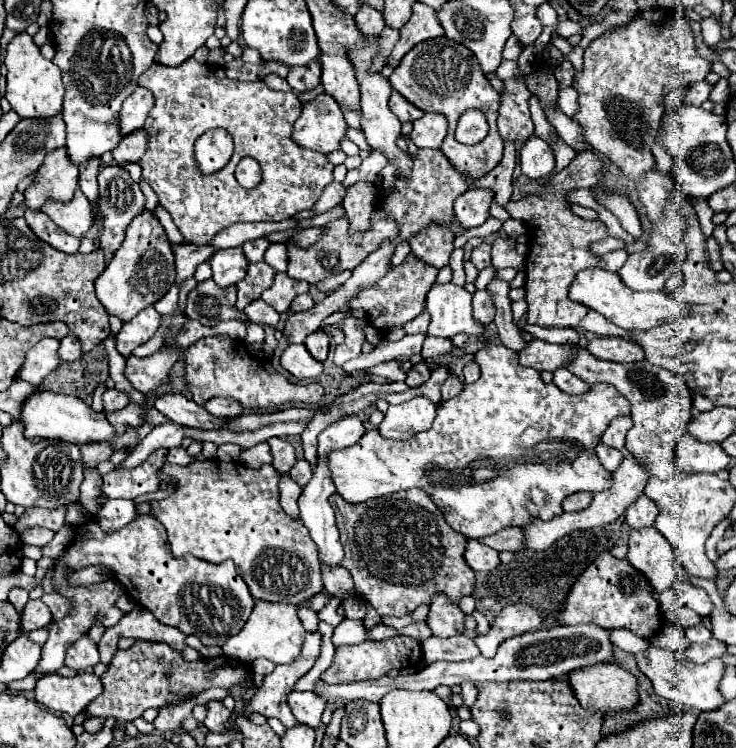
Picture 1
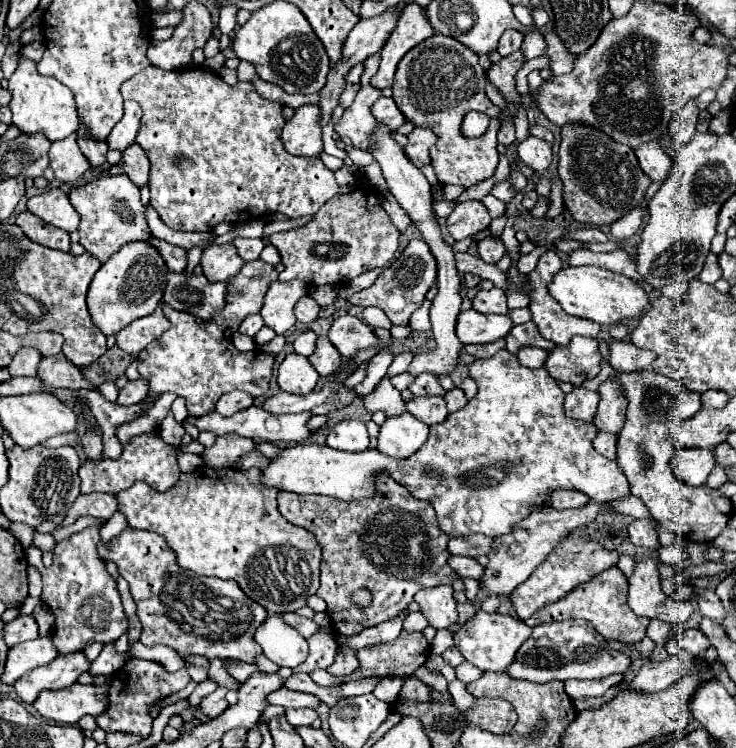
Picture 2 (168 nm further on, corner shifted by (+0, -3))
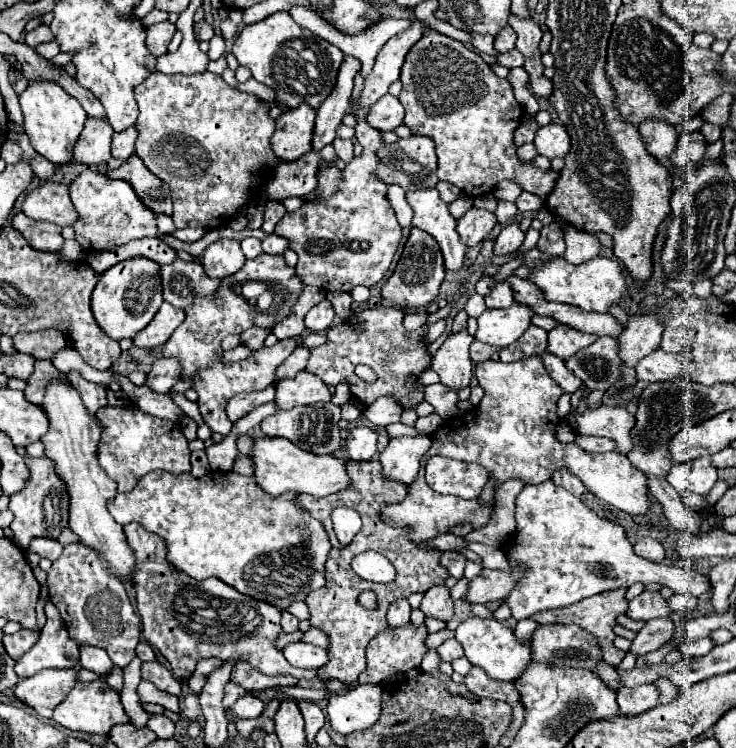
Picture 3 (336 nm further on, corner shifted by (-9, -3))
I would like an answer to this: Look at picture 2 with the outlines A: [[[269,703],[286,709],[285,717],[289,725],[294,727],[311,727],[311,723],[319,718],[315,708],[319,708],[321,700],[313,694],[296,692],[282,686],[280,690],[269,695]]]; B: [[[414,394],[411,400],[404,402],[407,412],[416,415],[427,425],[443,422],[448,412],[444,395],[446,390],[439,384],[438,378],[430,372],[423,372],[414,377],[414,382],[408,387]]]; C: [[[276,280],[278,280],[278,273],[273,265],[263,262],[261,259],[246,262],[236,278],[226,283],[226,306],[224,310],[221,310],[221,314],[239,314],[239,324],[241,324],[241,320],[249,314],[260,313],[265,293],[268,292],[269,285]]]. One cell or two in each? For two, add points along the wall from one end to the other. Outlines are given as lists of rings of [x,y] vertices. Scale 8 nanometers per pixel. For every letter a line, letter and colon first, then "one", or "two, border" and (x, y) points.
A: two, border (285, 708), (309, 706), (313, 709)
B: two, border (414, 396), (440, 394), (443, 397)
C: one

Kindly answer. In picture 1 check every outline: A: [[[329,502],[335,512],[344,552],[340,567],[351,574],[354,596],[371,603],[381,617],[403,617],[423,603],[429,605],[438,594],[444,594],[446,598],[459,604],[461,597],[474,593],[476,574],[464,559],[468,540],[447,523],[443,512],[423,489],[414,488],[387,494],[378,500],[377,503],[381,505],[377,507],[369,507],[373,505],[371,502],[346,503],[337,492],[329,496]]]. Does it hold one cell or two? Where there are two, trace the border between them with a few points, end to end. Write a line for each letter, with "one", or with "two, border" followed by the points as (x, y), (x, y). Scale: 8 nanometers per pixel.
A: one

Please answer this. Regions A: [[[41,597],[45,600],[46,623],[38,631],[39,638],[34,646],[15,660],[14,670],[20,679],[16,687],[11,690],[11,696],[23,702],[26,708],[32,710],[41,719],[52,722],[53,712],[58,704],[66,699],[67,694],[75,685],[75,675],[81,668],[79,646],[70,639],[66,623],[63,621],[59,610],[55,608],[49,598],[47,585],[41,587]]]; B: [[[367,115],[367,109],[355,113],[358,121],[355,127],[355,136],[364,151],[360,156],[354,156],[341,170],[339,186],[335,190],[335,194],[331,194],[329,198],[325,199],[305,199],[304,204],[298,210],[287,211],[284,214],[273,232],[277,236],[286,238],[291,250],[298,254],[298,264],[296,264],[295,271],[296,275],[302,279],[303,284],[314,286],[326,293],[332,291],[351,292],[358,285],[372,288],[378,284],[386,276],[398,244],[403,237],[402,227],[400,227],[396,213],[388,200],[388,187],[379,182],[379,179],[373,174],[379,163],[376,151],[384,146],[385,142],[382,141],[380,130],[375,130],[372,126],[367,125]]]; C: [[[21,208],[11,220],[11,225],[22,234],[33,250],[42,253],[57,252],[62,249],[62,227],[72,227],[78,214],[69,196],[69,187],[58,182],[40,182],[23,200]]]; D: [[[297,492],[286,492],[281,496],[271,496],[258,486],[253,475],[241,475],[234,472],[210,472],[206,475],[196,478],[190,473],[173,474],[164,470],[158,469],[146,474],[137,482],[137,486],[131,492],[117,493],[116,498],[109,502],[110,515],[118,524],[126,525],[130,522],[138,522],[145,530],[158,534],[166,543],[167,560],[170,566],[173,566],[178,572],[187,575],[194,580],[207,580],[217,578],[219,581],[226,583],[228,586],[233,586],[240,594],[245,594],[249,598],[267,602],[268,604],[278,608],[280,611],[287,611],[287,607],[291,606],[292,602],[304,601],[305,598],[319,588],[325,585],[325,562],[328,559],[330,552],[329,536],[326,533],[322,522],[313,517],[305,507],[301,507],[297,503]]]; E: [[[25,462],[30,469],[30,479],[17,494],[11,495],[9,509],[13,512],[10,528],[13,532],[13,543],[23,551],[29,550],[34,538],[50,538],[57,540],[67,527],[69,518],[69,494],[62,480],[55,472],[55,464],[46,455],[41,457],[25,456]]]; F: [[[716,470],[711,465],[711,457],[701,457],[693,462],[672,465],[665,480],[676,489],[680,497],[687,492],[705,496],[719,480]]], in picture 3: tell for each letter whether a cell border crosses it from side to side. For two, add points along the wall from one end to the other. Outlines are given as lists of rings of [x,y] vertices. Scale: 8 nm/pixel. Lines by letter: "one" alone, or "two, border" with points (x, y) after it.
A: two, border (76, 671), (72, 668), (47, 668), (20, 680)
B: one
C: two, border (18, 209), (28, 217), (39, 221), (48, 221), (61, 227)
D: one
E: one
F: one

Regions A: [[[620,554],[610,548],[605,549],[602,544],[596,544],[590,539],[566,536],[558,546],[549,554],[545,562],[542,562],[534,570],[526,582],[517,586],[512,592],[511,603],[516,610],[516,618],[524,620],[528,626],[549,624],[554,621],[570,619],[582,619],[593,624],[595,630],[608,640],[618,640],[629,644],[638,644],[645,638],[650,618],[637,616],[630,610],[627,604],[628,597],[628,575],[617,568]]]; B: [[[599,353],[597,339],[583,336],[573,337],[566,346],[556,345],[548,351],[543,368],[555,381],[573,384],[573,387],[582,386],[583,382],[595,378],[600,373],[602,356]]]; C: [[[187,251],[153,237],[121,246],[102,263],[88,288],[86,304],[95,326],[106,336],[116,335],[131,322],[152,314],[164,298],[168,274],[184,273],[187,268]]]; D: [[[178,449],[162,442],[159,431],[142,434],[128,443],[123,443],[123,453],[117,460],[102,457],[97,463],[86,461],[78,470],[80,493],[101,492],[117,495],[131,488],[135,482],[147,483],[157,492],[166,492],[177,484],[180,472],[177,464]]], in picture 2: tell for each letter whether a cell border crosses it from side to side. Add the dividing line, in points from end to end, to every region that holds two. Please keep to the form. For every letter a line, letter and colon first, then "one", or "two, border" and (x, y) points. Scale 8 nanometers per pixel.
A: two, border (615, 566), (611, 565), (602, 569), (574, 586), (557, 600), (545, 603), (524, 621)
B: one
C: two, border (147, 241), (158, 249), (170, 271)
D: one

